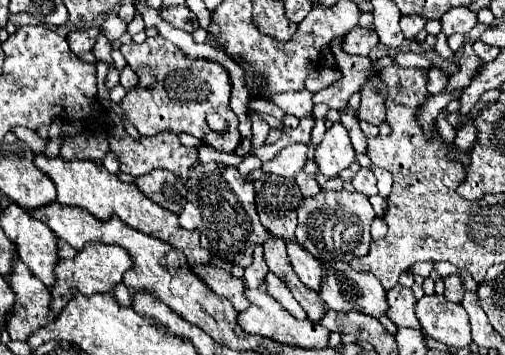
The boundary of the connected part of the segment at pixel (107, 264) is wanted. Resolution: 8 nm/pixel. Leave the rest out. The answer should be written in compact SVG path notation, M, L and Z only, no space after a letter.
M87 243L83 251L77 253L75 259L61 259L61 263L55 267L57 273L57 285L51 289L51 311L59 313L63 311L65 303L69 303L77 293L93 295L93 293L109 293L115 285L121 283L123 273L133 267L133 259L123 247L117 245L103 245L103 243Z

